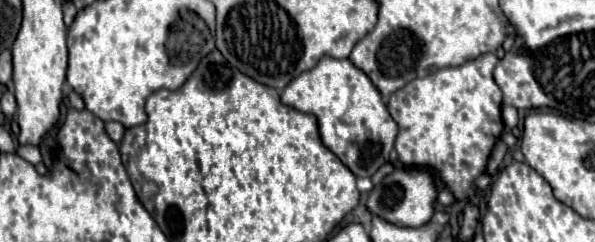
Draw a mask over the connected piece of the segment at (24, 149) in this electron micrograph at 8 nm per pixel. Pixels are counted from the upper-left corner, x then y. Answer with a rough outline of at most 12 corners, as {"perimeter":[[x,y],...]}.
{"perimeter":[[19,146],[17,153],[34,166],[42,162],[40,150]]}

